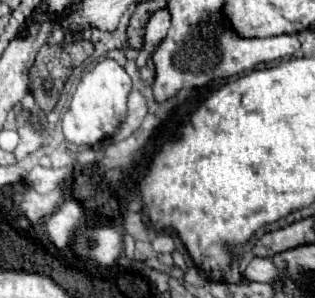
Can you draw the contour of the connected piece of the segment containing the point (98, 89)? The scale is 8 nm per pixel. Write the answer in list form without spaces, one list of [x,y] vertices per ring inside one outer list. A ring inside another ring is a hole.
[[[106,58],[98,62],[88,74],[82,76],[72,96],[70,110],[64,114],[62,126],[64,126],[66,140],[72,144],[94,146],[100,142],[98,136],[112,136],[112,132],[118,130],[126,114],[126,98],[130,94],[130,88],[132,88],[132,80],[116,60]]]

